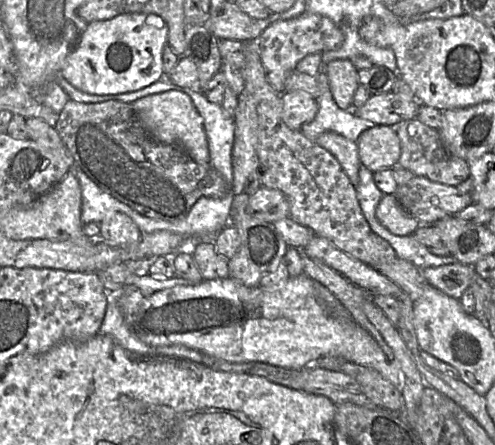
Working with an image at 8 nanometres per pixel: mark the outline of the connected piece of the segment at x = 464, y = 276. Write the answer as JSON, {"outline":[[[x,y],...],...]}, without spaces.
{"outline":[[[459,262],[440,267],[427,267],[421,270],[426,282],[446,295],[459,300],[470,287],[475,276],[475,265]]]}

